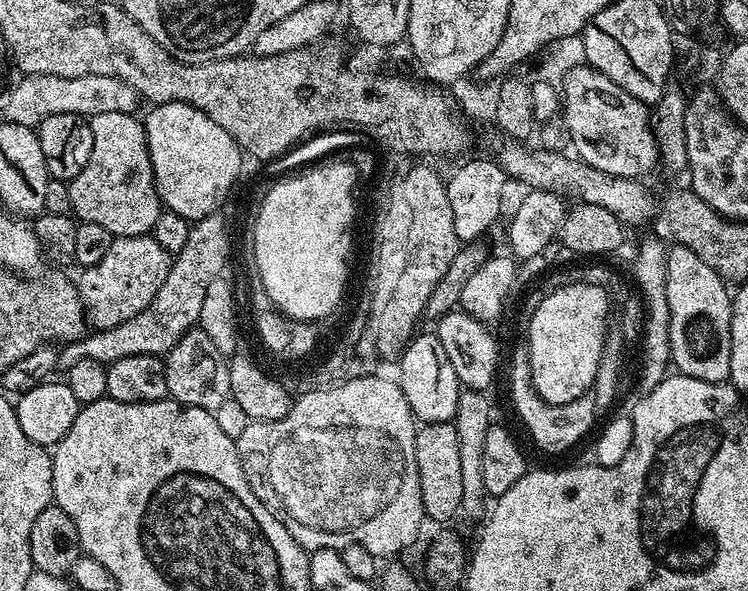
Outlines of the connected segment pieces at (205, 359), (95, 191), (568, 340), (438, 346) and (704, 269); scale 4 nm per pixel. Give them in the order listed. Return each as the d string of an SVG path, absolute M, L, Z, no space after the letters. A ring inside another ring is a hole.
M199 326L191 328L181 340L166 353L164 373L168 396L180 404L201 408L213 414L219 413L224 403L229 403L232 391L230 390L229 357L214 346L214 338L206 334Z
M130 112L91 117L94 146L86 166L68 184L72 212L80 222L98 222L112 237L147 236L162 211L143 123Z
M569 282L554 290L527 321L532 381L546 402L565 404L589 395L607 337L608 301L603 287Z
M431 331L422 332L413 335L398 357L399 386L404 391L406 402L412 408L412 415L417 421L424 424L455 421L458 398L462 391L460 379L458 374L454 374L454 366L450 366L450 358L446 358L442 342Z
M680 254L684 256L669 255L668 265L666 266L666 302L670 302L670 350L672 351L672 364L675 371L682 376L698 378L702 382L714 382L715 384L725 383L730 377L730 326L732 325L732 296L730 295L729 285L723 276L720 276L706 262L702 262L700 256L691 254Z

